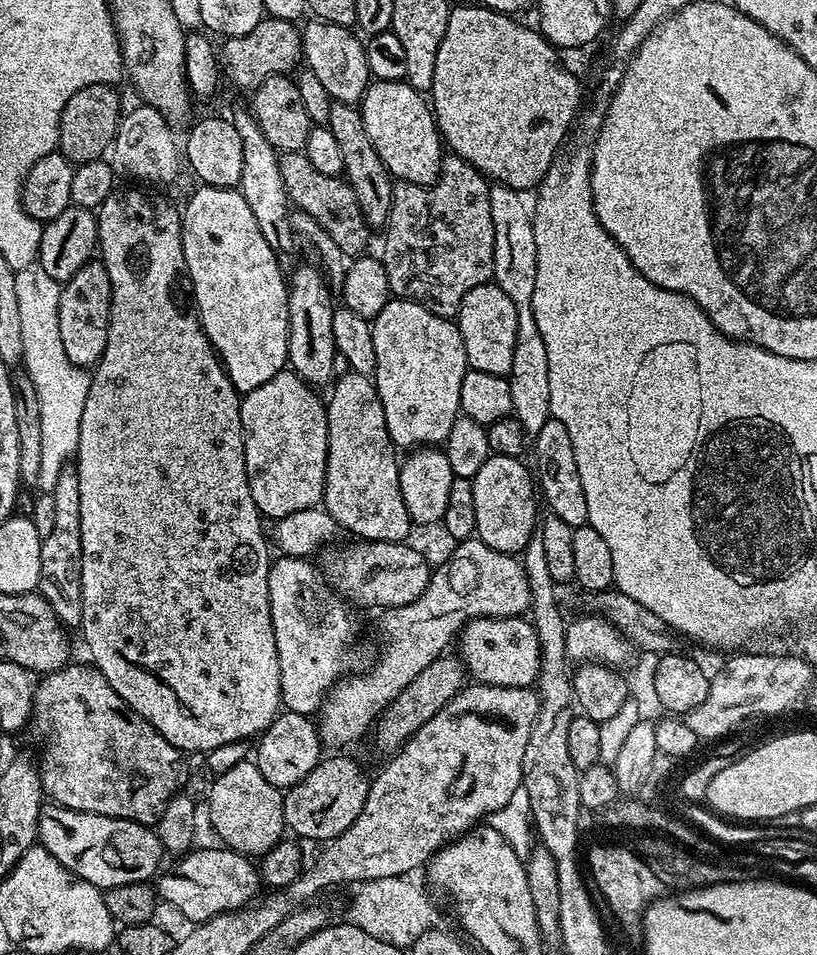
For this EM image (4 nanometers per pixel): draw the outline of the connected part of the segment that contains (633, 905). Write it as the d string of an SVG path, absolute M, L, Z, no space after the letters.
M616 844L594 845L588 852L586 872L595 891L600 891L601 898L608 903L609 910L616 915L617 922L624 928L639 929L644 918L644 911L666 892L666 887L650 870L650 866L628 846L619 848Z

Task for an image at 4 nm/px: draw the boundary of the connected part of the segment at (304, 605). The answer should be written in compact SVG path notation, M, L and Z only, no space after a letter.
M283 555L277 559L269 565L267 588L275 645L278 649L281 703L287 711L310 716L319 711L327 692L339 679L367 669L376 652L364 642L354 646L354 626L349 605L339 592L333 590L317 565L315 567L305 557Z

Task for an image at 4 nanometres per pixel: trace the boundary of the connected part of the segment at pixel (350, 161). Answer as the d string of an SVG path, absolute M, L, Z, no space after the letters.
M337 104L330 106L330 118L326 127L340 147L344 159L343 175L358 198L360 213L369 229L380 230L388 223L390 214L390 198L392 197L393 176L388 173L387 166L378 158L378 150L374 150L374 142L370 142L370 134L366 134L366 126L362 122L362 114L355 104Z

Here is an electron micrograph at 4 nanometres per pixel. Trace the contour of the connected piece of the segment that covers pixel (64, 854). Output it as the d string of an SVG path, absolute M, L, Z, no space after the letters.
M55 802L41 807L36 834L39 847L54 854L66 870L101 890L151 881L151 876L155 877L161 871L160 859L166 856L162 842L147 824L102 814L75 812Z

